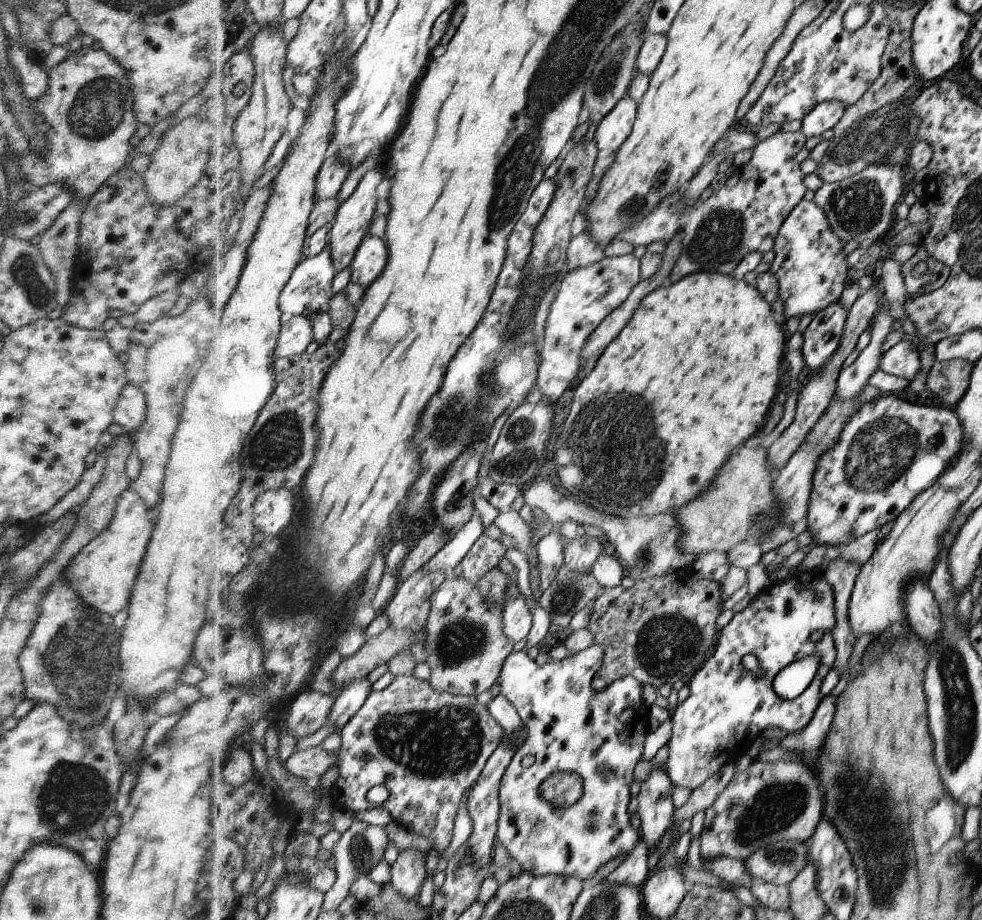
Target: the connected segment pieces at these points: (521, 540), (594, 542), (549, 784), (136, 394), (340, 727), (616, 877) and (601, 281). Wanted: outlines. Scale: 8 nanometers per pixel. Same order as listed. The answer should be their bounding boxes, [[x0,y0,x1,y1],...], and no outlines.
[[495,509,537,566],[563,535,602,573],[542,771,582,808],[112,383,145,438],[329,680,373,733],[602,851,648,886],[538,253,641,402]]

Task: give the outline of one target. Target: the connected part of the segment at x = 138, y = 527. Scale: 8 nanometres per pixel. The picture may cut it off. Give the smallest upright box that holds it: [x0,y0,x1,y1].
[69,486,155,617]

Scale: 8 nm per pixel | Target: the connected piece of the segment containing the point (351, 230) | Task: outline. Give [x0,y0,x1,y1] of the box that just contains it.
[331,170,384,272]

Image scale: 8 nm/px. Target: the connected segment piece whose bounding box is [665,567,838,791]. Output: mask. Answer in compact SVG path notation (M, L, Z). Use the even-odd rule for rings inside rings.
M823 567L809 571L793 570L787 579L770 582L770 585L750 601L746 608L734 613L732 620L720 630L715 653L688 682L687 686L690 690L688 698L672 710L670 719L673 729L667 744L669 757L665 762L665 771L673 786L683 786L693 791L702 786L707 778L716 774L725 764L736 765L736 760L752 748L757 737L768 727L778 727L787 733L798 733L799 730L804 729L811 722L822 700L820 695L822 680L835 666L838 647L835 645L834 630L837 624L835 591L825 578ZM746 654L756 656L764 670L762 678L755 678L744 668L742 658ZM810 655L816 655L821 661L808 688L796 698L778 698L773 689L773 678L790 663Z

